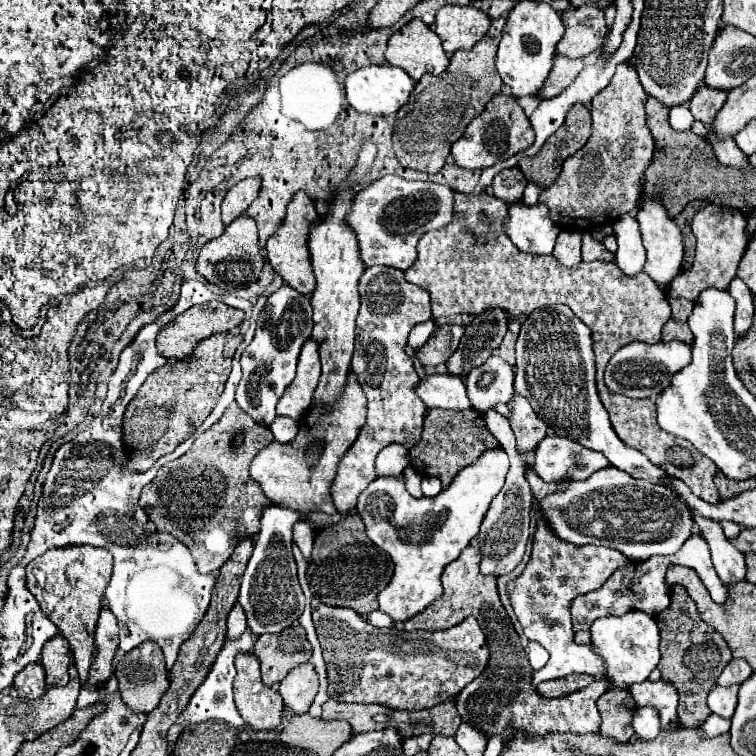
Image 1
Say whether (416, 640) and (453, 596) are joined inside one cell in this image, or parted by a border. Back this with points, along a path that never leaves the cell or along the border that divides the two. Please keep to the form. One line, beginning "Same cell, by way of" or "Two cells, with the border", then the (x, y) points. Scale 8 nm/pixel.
Two cells, with the border (402, 626), (407, 631), (442, 631), (459, 625), (459, 623), (462, 623), (469, 617), (477, 619), (480, 625)

